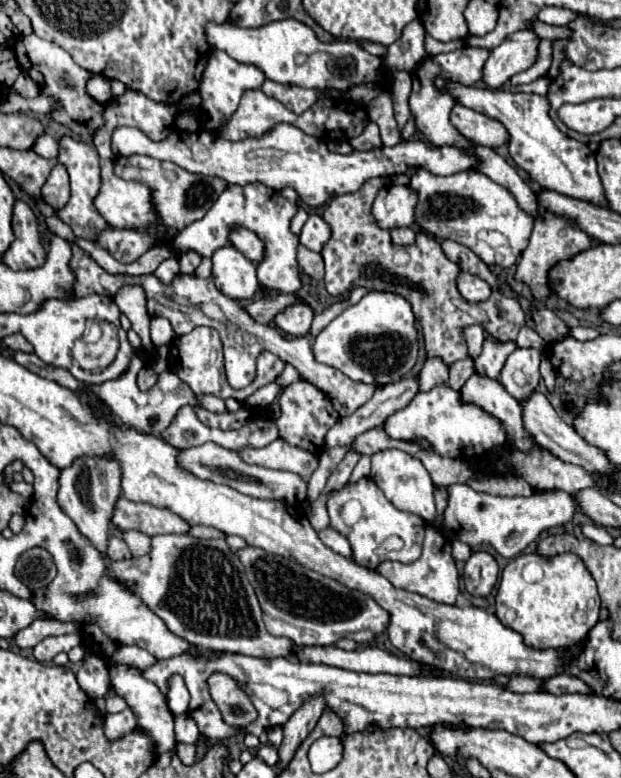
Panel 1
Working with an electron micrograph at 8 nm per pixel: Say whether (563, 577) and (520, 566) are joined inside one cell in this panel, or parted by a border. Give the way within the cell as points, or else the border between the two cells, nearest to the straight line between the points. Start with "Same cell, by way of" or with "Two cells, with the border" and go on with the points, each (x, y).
Same cell, by way of (538, 560), (523, 560)

